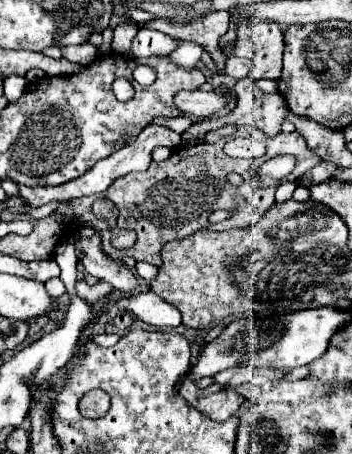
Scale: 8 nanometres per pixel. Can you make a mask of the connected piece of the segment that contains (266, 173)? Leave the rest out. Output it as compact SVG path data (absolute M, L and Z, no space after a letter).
M275 156L271 160L267 160L263 166L259 166L255 170L255 174L259 176L259 180L265 186L273 186L277 180L281 180L283 176L287 176L295 166L295 158L293 156Z

